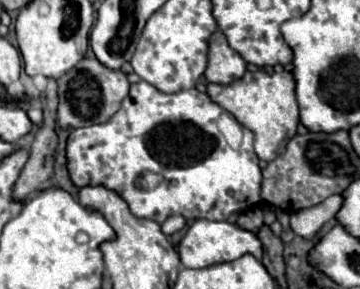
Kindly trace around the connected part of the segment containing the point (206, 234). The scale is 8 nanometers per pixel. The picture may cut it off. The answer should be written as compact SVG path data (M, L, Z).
M195 219L195 223L187 229L185 237L179 241L177 251L179 251L183 267L201 269L201 267L209 267L209 265L215 265L215 263L225 263L225 261L239 259L245 253L251 253L257 259L261 259L261 241L257 239L255 233L243 231L241 227L237 227L233 223L227 223L227 221Z

